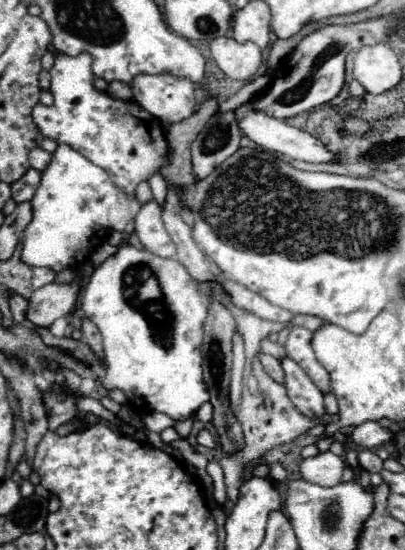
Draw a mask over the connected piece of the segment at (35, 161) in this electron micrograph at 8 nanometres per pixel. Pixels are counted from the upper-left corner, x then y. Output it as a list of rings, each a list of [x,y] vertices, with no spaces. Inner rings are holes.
[[[34,148],[34,150],[30,152],[30,166],[32,166],[34,170],[42,172],[42,170],[48,166],[50,158],[52,158],[50,152],[46,152],[46,150],[42,150],[42,148]]]

